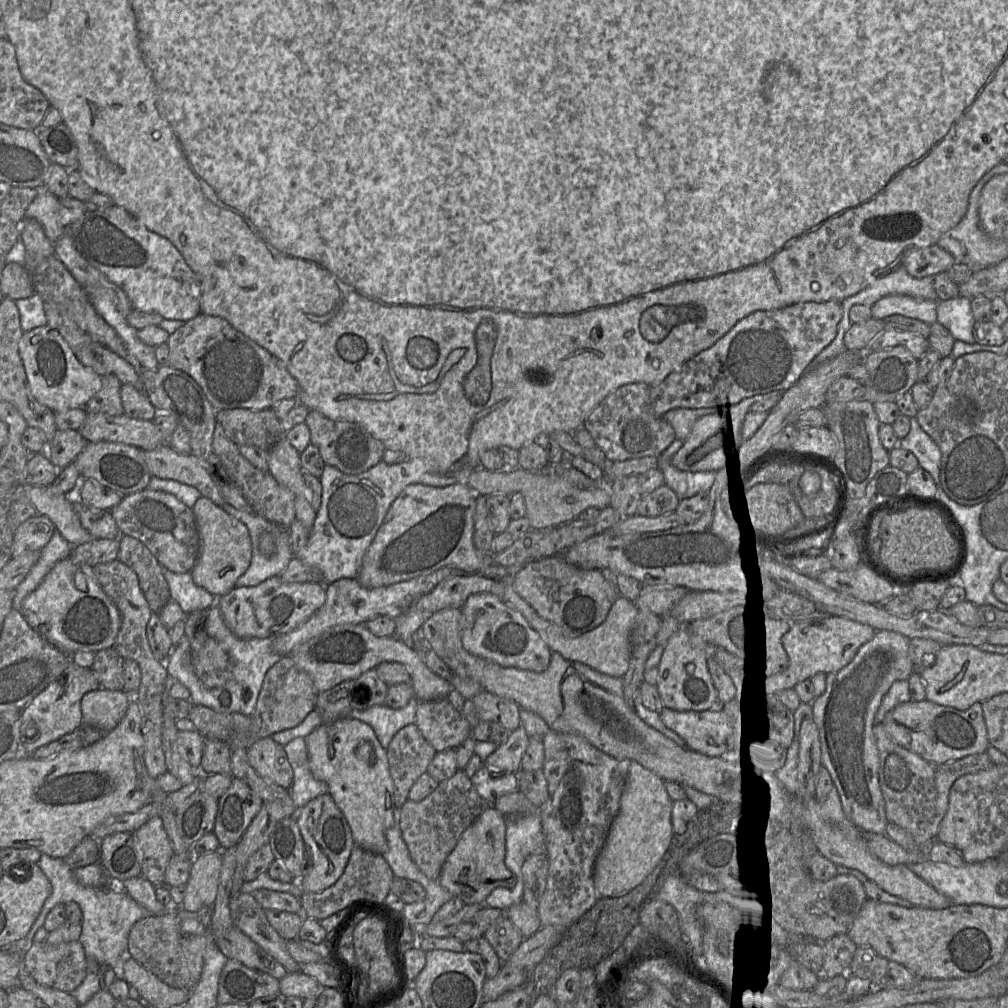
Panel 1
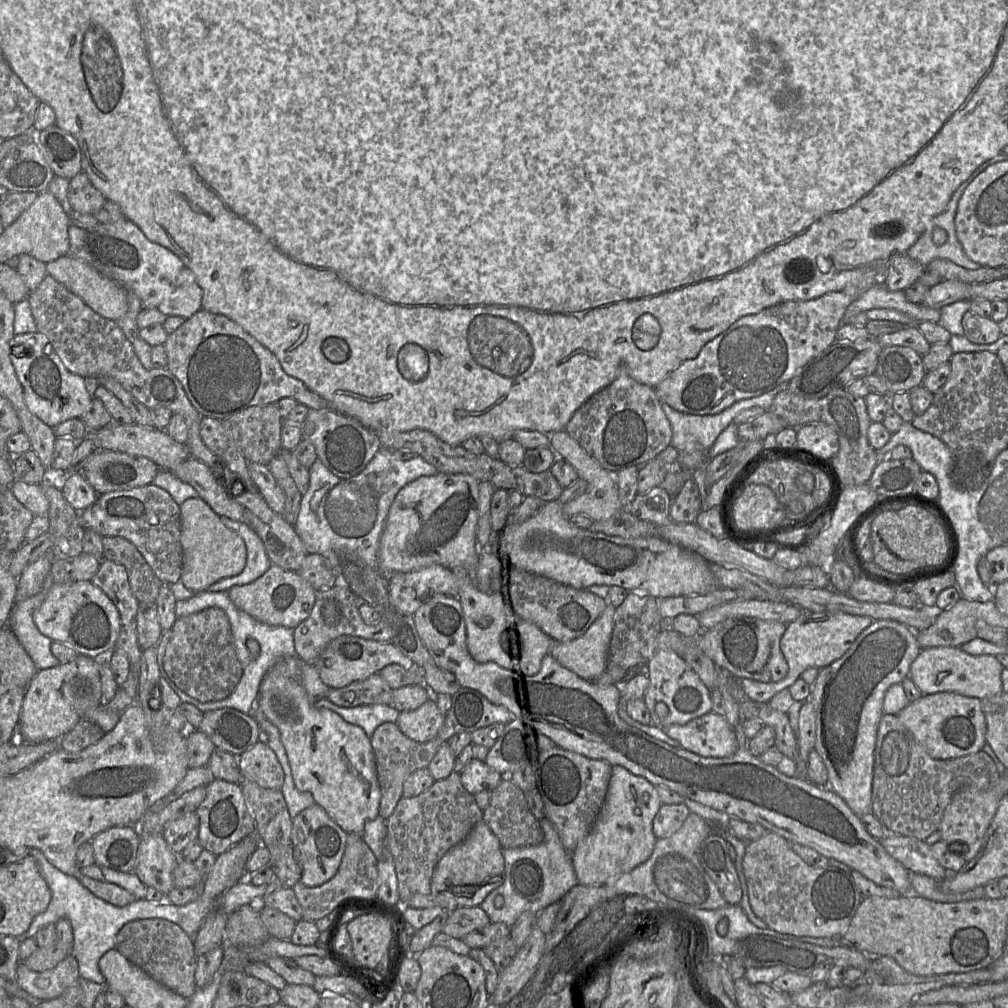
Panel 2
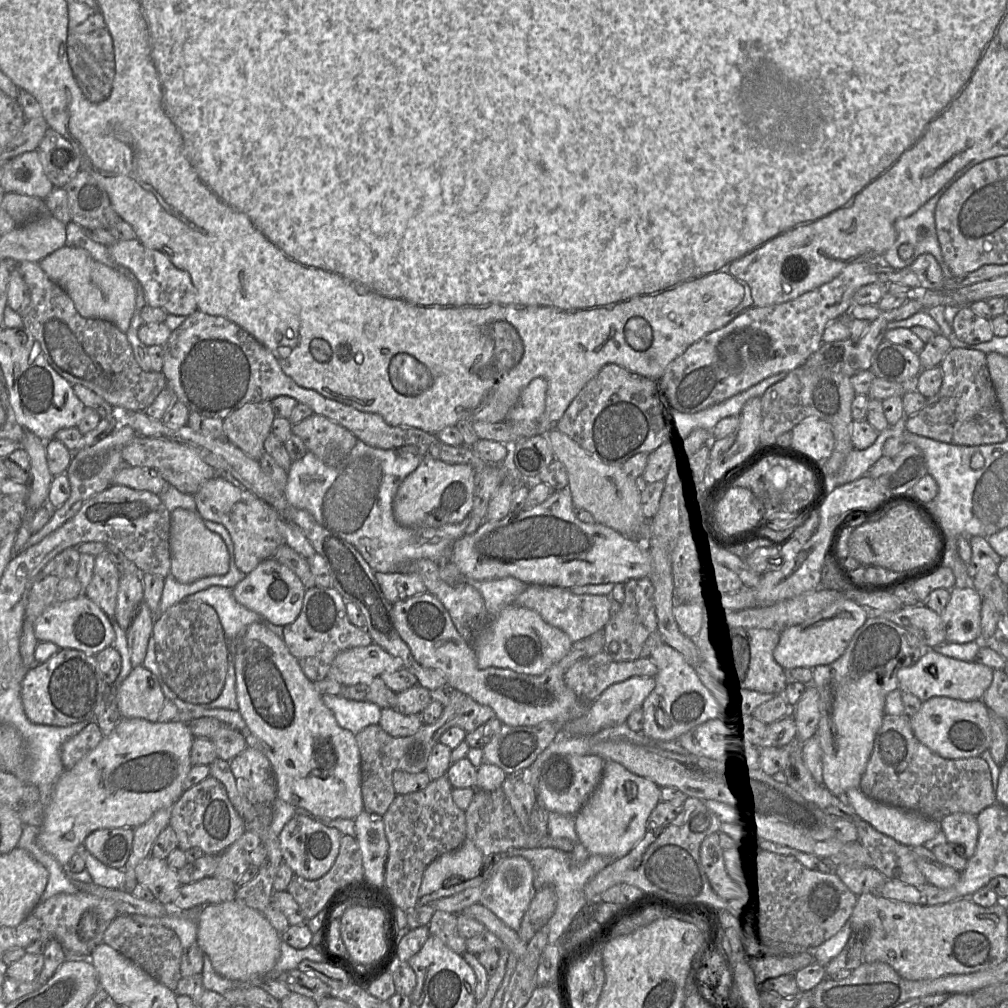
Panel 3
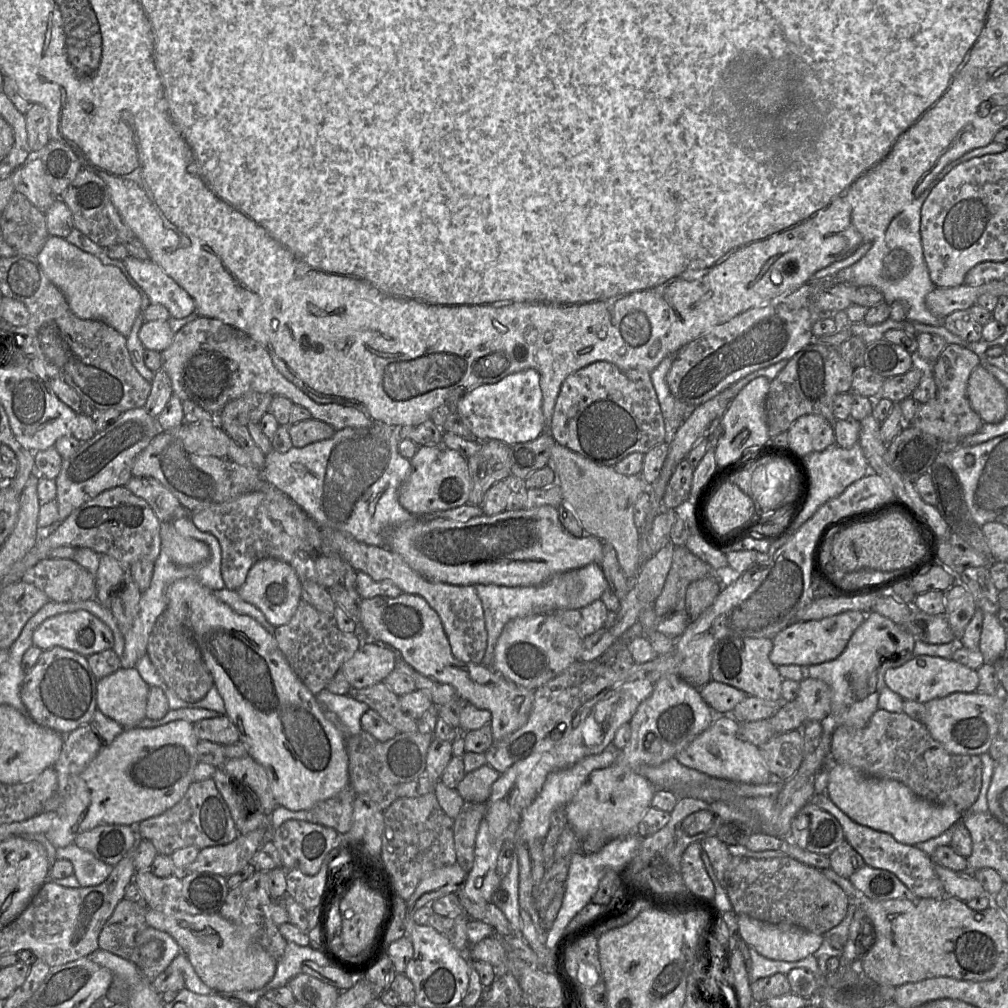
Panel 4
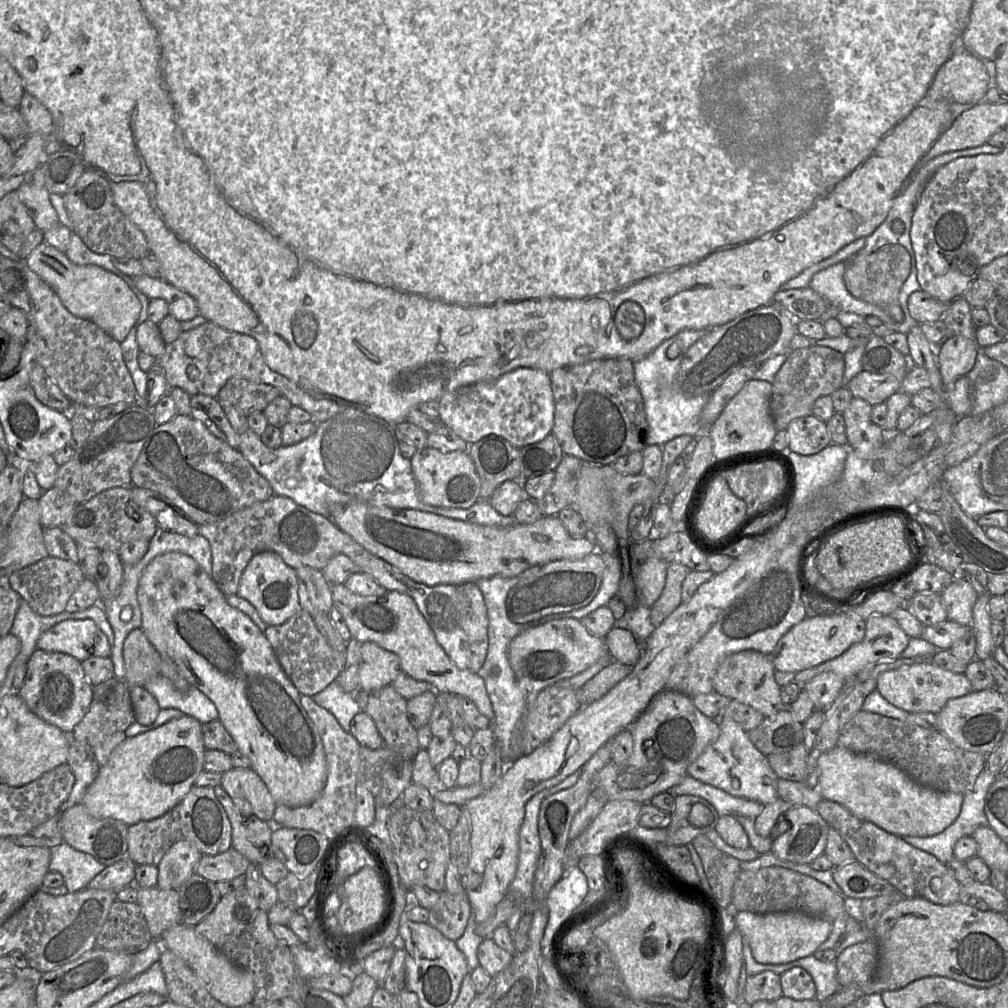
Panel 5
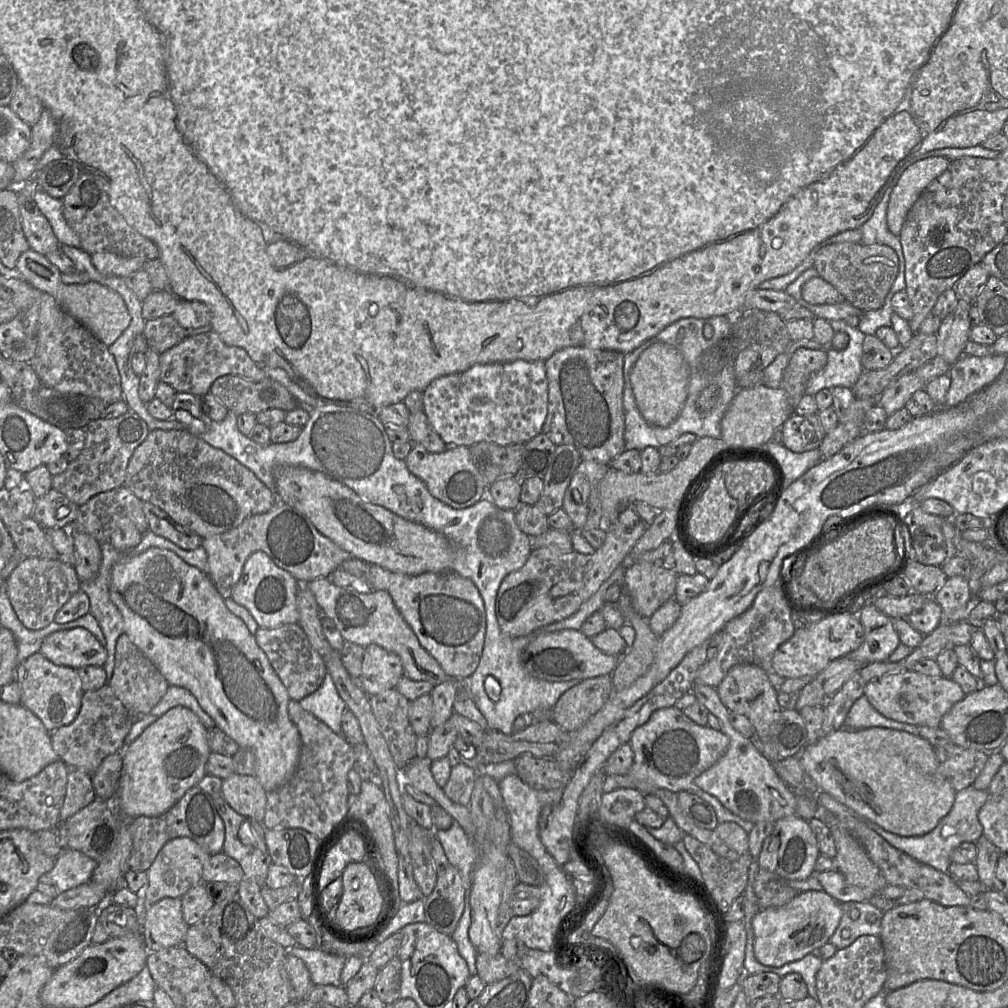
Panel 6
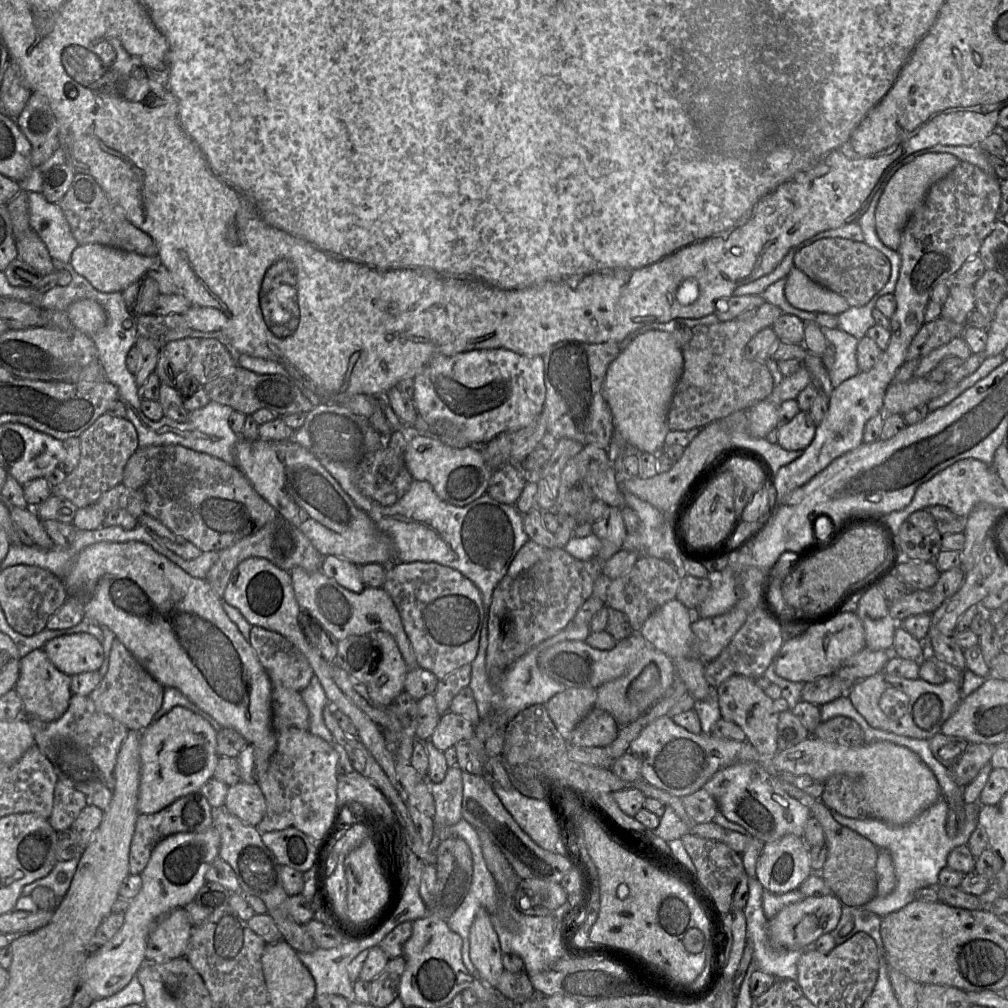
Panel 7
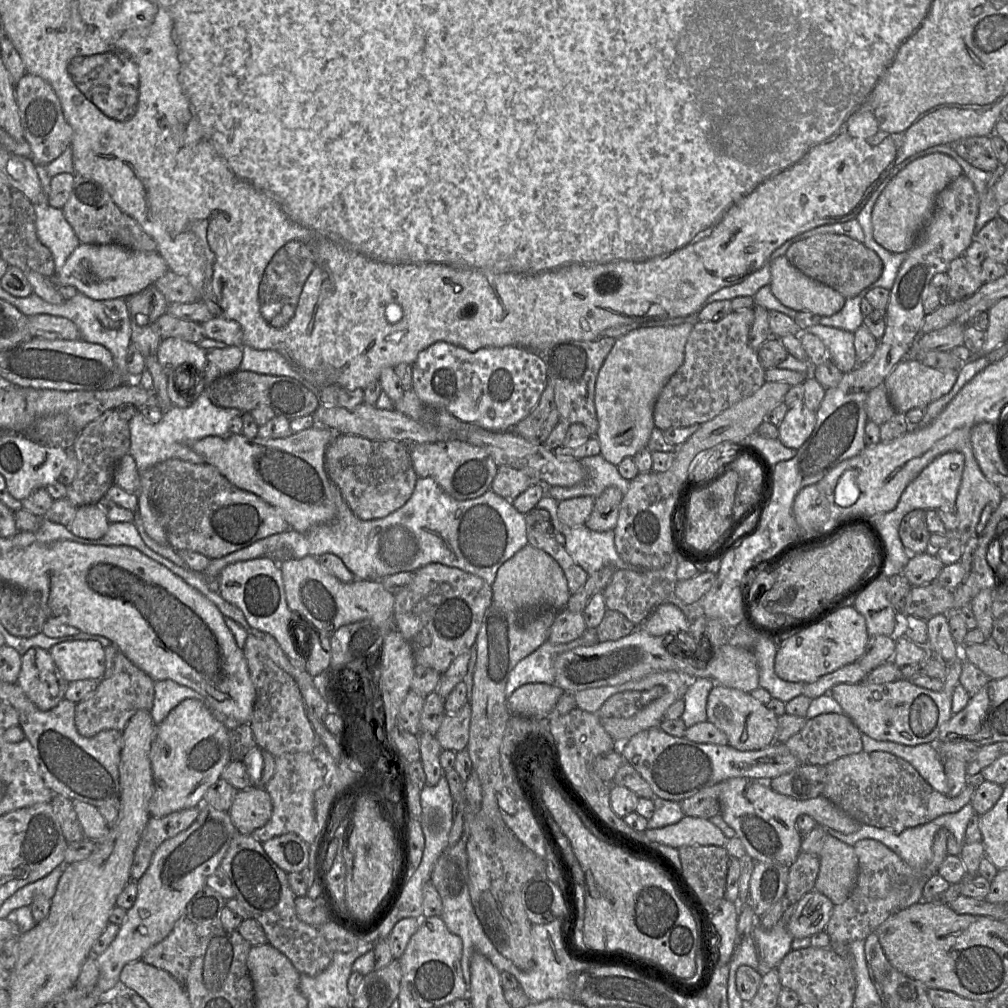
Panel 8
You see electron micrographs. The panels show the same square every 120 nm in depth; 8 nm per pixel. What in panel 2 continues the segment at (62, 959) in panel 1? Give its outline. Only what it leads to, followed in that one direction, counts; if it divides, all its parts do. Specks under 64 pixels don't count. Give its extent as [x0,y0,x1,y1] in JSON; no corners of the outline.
[17,954,81,1000]

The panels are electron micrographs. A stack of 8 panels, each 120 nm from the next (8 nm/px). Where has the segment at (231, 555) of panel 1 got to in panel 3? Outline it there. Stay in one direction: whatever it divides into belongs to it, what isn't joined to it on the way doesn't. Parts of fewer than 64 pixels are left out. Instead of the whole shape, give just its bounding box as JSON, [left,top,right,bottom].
[170,508,230,584]

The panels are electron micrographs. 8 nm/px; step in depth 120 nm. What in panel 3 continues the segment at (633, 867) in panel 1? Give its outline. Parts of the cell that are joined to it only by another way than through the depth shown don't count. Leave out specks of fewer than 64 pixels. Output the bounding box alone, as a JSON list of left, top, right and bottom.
[574,762,660,859]

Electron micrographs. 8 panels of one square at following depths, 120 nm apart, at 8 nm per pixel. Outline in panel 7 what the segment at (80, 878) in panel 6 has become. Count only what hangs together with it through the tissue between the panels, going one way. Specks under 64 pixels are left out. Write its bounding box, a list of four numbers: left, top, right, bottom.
[21,857,80,899]

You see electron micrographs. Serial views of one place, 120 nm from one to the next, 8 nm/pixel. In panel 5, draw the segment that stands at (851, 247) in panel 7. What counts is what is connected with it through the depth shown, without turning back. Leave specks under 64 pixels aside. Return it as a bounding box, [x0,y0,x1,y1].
[844,244,911,322]

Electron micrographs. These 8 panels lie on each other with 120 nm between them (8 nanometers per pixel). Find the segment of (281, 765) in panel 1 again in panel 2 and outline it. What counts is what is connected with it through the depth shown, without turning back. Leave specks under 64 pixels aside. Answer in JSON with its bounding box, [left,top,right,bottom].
[237,741,284,790]

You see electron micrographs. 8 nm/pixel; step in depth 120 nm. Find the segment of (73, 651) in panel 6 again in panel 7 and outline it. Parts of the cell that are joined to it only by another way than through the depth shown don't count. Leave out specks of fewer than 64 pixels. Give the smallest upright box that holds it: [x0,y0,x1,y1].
[42,633,104,676]

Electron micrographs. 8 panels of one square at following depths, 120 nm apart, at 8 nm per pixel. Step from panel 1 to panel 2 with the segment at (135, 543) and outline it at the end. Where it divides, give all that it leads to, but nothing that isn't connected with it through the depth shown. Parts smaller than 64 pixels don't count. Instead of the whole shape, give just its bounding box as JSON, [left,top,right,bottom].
[102,536,163,603]

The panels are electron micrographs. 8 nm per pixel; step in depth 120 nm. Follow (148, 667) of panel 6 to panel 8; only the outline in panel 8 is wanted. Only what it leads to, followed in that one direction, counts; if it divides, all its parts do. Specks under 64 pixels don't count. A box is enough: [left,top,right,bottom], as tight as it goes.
[75,651,154,737]

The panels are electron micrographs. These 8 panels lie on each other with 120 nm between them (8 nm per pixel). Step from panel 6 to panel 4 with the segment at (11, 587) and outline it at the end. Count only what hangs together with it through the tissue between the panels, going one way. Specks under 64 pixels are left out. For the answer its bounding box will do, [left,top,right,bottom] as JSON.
[21,558,80,602]

